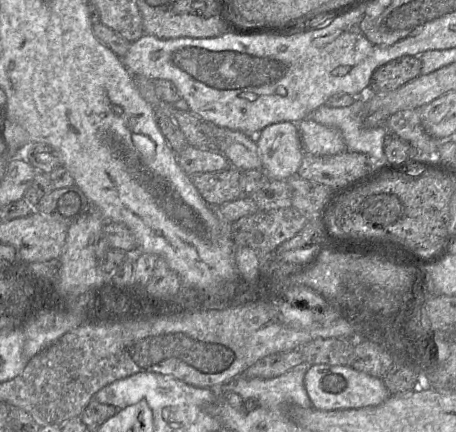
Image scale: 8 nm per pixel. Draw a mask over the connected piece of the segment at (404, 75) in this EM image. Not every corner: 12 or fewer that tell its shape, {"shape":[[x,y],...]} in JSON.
{"shape":[[405,55],[372,74],[368,93],[394,91],[420,75]]}

